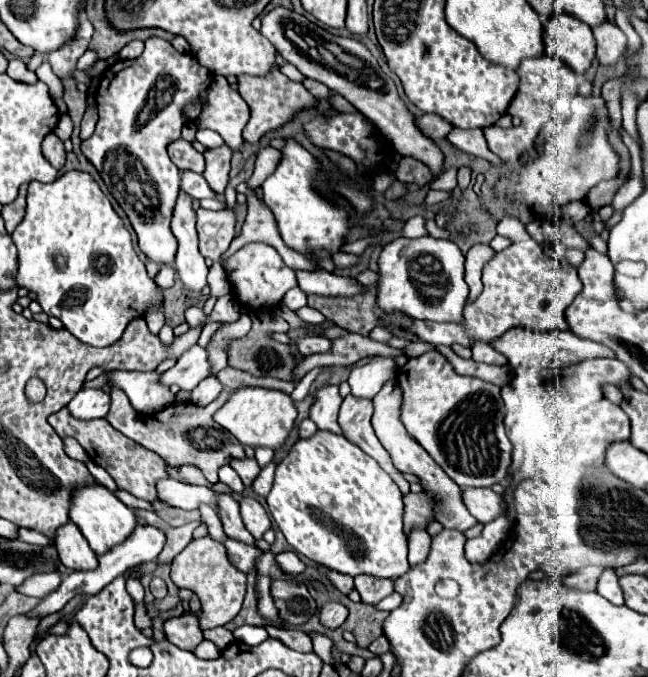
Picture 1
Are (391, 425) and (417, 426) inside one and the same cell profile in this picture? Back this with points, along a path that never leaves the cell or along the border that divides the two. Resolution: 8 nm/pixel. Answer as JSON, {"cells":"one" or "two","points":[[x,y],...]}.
{"cells":"two","points":[[399,386],[400,391],[403,393],[403,409],[402,413],[400,413],[400,419],[403,421],[407,432],[423,446],[427,454],[435,462]]}

